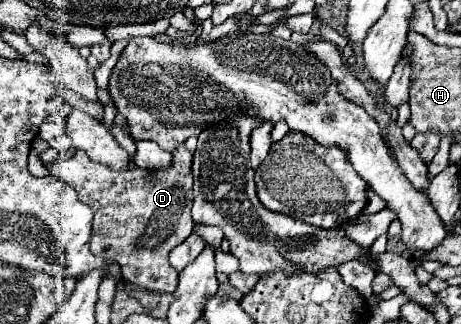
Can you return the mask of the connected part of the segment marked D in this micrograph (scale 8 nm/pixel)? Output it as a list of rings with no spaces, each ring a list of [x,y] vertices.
[[[181,144],[173,152],[173,158],[175,160],[167,170],[151,172],[153,178],[137,168],[113,174],[109,166],[93,162],[83,150],[77,150],[67,160],[59,158],[53,164],[53,170],[49,170],[61,182],[73,186],[79,198],[93,208],[91,252],[117,262],[127,282],[159,292],[175,292],[179,274],[169,266],[167,254],[193,232],[193,152]]]

